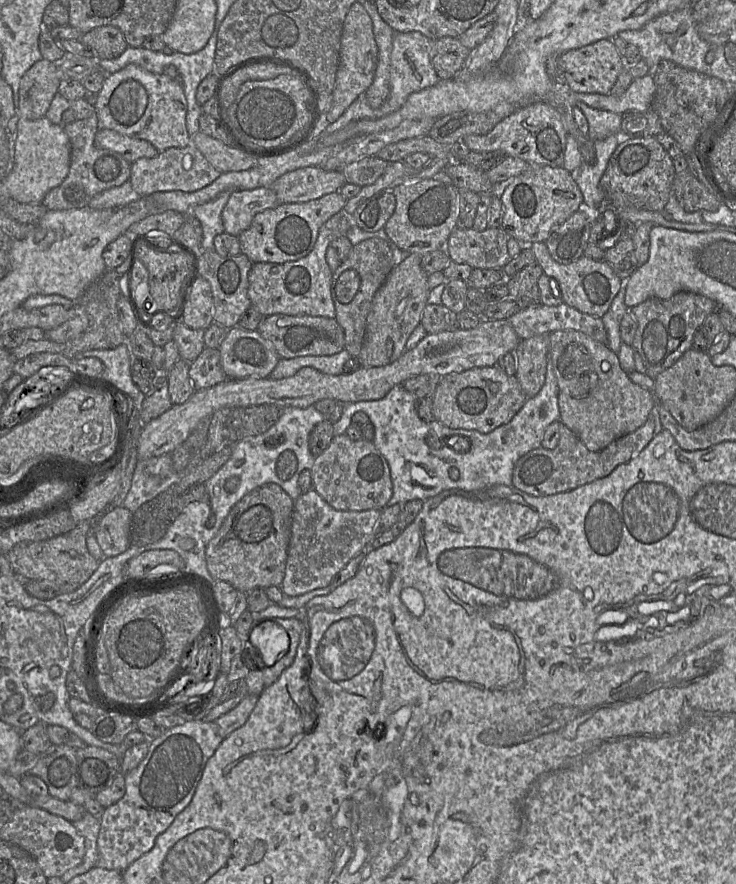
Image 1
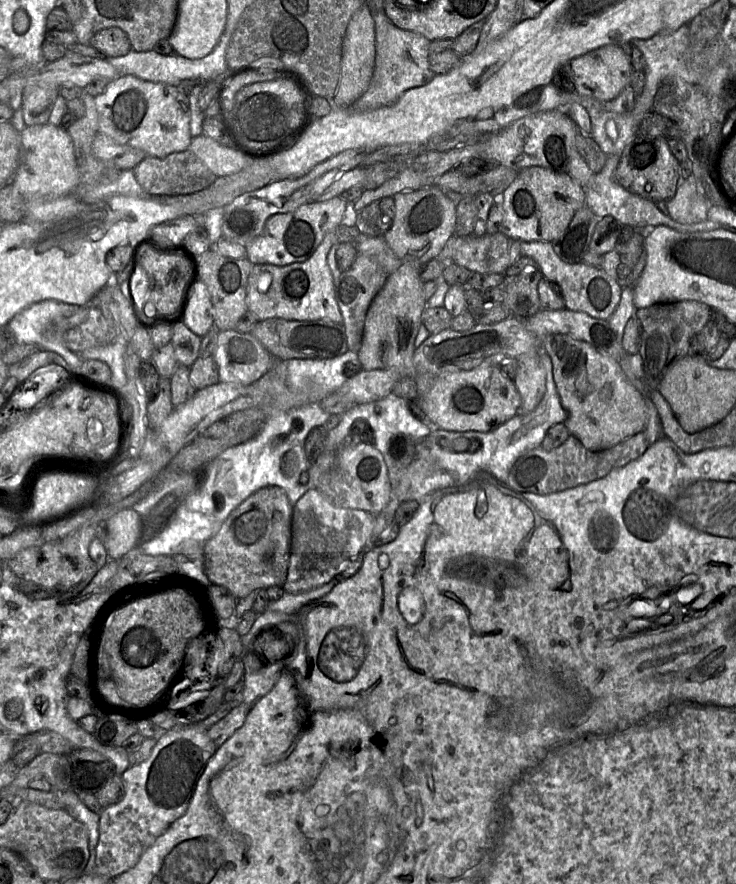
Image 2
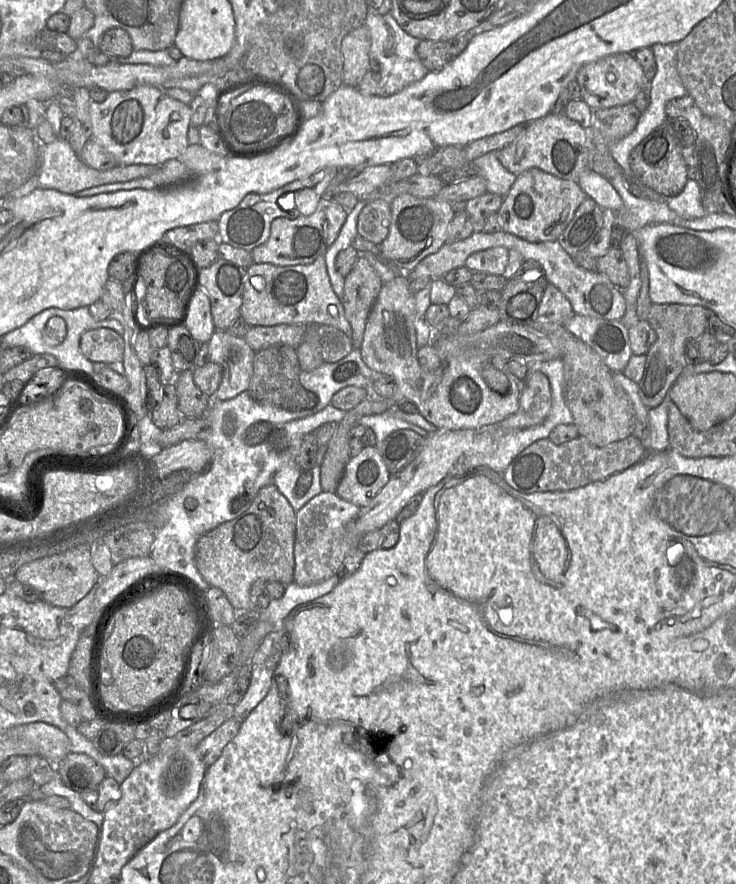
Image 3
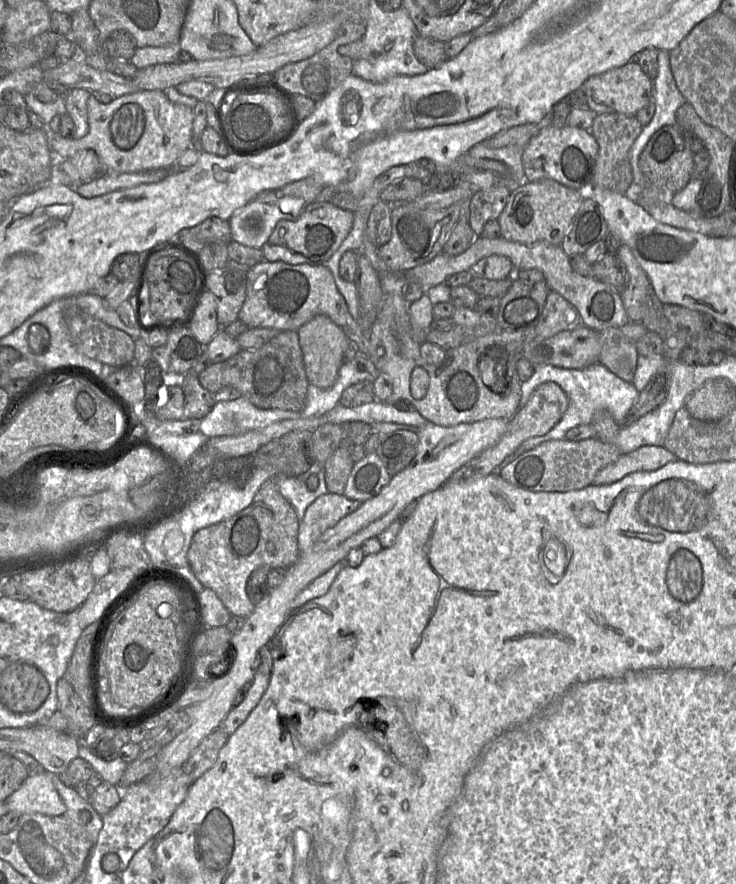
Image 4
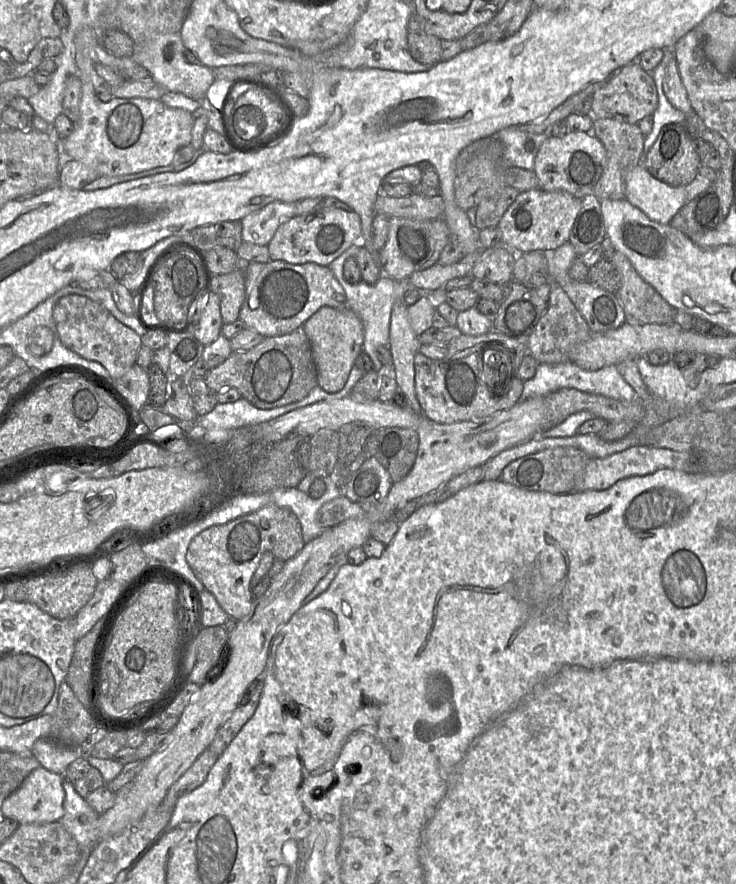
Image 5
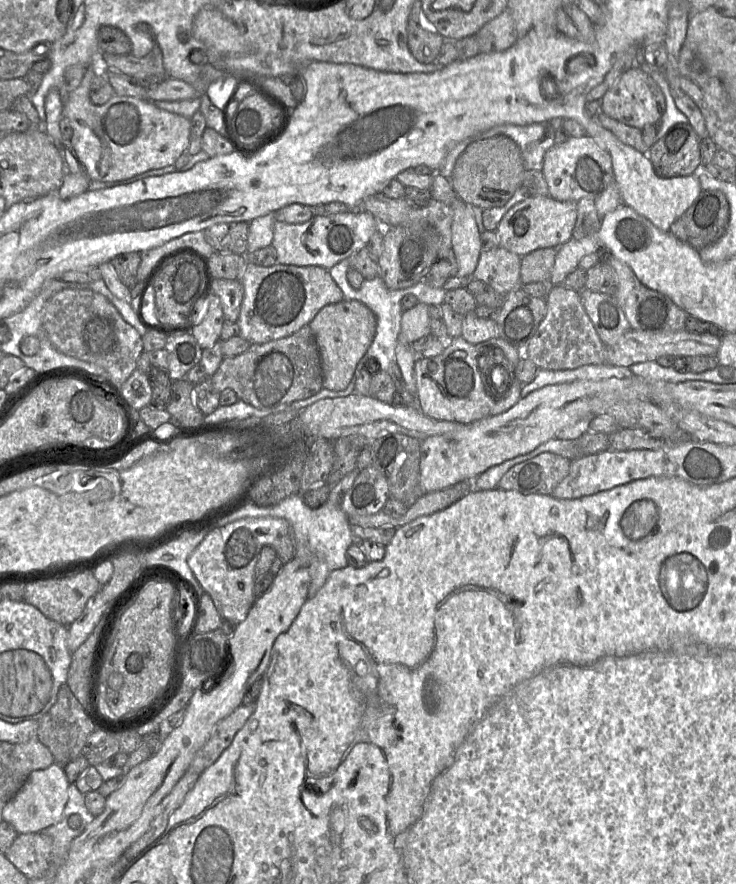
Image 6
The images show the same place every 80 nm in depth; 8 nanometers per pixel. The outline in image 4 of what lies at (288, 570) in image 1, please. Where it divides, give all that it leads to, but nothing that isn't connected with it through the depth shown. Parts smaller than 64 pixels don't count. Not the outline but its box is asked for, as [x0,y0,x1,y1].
[298,493,362,553]

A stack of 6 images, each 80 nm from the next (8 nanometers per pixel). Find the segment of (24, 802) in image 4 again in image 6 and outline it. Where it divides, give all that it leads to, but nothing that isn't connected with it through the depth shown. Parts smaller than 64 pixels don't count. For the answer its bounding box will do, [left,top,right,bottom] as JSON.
[3,762,69,834]

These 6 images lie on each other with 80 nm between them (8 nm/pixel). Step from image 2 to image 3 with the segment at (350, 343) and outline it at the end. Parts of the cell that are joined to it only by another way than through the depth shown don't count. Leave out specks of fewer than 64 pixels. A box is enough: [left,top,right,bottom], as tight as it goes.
[341,256,383,349]

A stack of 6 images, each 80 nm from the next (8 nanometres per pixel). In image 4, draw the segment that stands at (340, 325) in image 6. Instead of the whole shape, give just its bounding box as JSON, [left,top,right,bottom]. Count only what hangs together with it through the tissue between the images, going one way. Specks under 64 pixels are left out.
[297,315,350,389]

